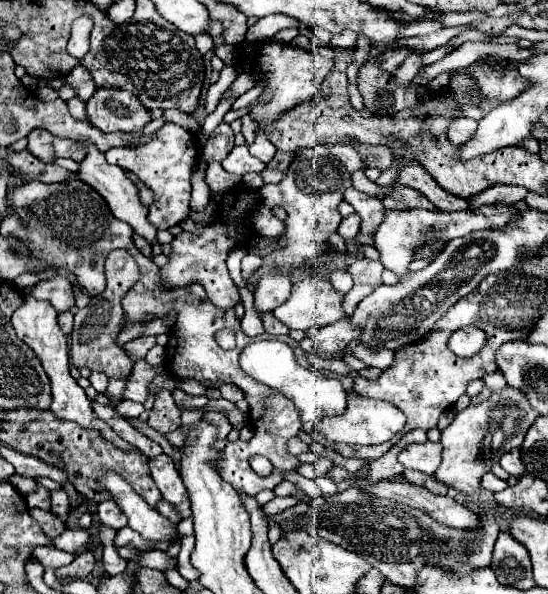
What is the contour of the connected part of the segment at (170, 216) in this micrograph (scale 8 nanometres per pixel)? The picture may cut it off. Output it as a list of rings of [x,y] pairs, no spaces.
[[[164,123],[164,127],[156,131],[156,137],[140,147],[116,149],[116,165],[136,173],[138,179],[156,193],[156,203],[149,207],[147,218],[157,230],[167,230],[172,225],[178,225],[190,215],[192,193],[190,175],[196,167],[196,161],[198,161],[196,137],[174,123]]]

